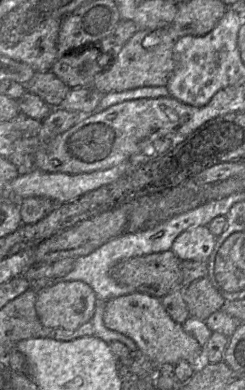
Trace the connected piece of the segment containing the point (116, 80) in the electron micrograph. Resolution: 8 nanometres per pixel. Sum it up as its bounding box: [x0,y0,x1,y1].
[92,27,176,94]

